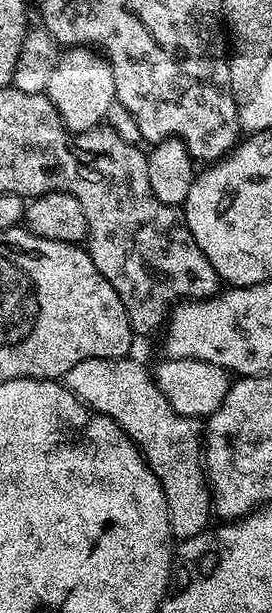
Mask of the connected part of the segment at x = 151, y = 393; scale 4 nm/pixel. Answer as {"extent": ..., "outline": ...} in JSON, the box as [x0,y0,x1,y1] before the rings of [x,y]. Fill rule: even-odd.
{"extent":[63,357,211,541],"outline":[[[91,357],[87,361],[79,361],[72,369],[67,369],[63,382],[73,396],[83,401],[92,409],[111,417],[111,421],[119,424],[129,434],[129,439],[141,451],[146,463],[161,482],[161,487],[167,497],[167,517],[171,525],[174,540],[184,541],[200,535],[210,526],[211,519],[211,492],[209,480],[205,478],[203,466],[203,427],[200,422],[191,417],[183,417],[171,409],[167,397],[159,389],[154,372],[149,371],[141,363],[136,363],[133,357],[124,359],[100,359]]]}

